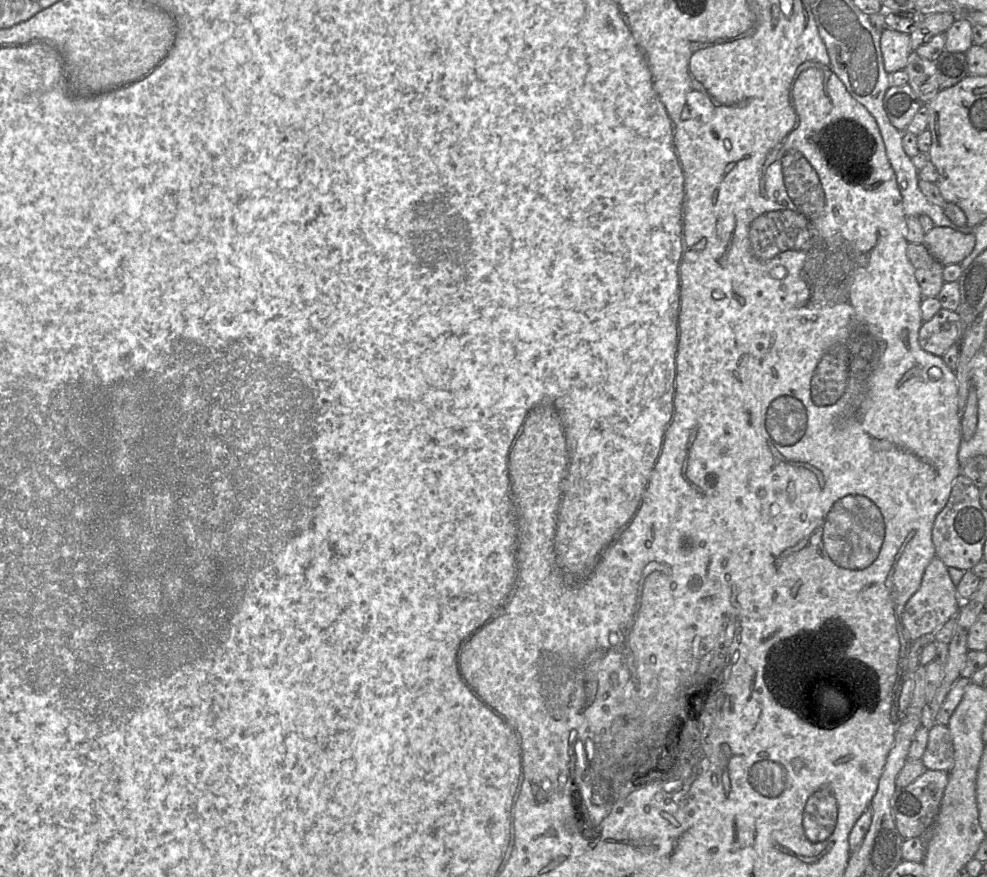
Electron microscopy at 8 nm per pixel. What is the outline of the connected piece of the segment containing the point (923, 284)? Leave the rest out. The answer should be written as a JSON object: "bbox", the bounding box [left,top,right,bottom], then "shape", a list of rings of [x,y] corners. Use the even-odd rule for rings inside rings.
{"bbox":[907,243,944,298],"shape":[[[908,243],[907,257],[915,270],[922,297],[936,298],[944,284],[944,266],[930,254],[924,244]]]}

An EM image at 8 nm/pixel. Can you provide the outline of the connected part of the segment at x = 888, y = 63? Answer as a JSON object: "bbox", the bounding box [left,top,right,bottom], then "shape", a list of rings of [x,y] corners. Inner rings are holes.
{"bbox":[880,28,913,75],"shape":[[[888,28],[882,31],[880,48],[884,69],[889,75],[899,70],[905,70],[913,53],[910,35]]]}

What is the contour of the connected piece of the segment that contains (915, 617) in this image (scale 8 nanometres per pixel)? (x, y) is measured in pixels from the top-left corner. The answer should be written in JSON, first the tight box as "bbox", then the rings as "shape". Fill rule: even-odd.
{"bbox":[902,557,962,641],"shape":[[[934,557],[925,569],[919,589],[907,601],[902,613],[902,624],[910,641],[935,633],[951,617],[957,615],[962,601],[959,600],[947,568],[938,557]]]}

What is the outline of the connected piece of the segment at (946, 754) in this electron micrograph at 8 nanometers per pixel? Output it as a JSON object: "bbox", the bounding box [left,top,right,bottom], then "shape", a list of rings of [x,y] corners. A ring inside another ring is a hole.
{"bbox":[921,723,954,772],"shape":[[[934,723],[921,758],[926,769],[950,772],[954,766],[954,747],[948,726]]]}

